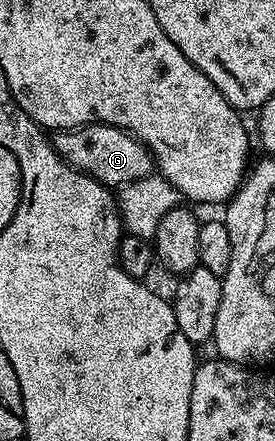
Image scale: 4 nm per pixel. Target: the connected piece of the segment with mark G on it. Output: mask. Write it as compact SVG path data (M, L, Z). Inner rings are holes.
M81 125L78 129L62 129L52 134L51 140L53 150L68 165L94 177L100 185L108 185L113 191L120 190L127 183L135 183L135 179L150 176L155 169L149 148L133 134L113 125Z

